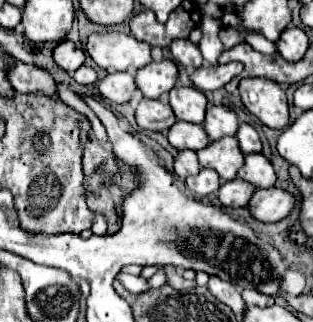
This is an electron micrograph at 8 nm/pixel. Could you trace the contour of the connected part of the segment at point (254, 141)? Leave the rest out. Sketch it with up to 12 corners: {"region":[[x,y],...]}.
{"region":[[240,124],[236,138],[244,154],[262,150],[250,124]]}

